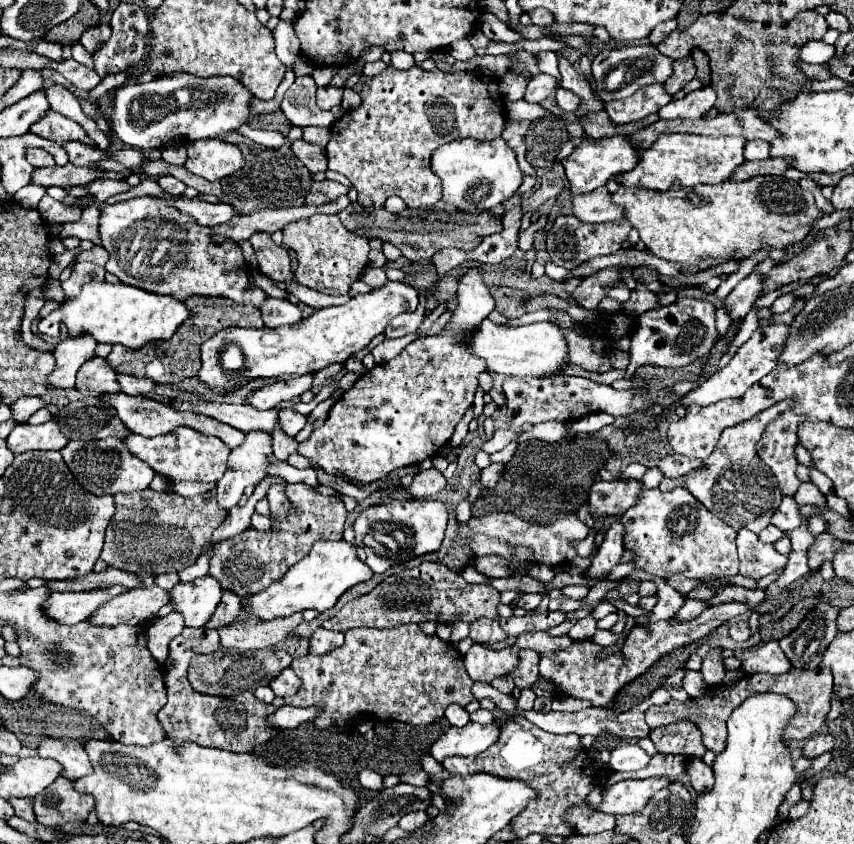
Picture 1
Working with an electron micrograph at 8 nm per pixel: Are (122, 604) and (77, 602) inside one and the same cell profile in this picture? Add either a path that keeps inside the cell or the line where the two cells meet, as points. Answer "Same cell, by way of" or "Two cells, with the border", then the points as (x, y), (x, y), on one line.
Two cells, with the border (88, 620), (88, 618), (101, 605), (103, 605), (104, 602), (110, 601), (113, 597), (116, 597), (117, 595), (124, 593), (124, 590)

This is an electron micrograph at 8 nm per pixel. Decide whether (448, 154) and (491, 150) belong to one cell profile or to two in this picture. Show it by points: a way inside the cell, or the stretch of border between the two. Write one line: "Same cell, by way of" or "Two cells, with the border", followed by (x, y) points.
Same cell, by way of (469, 157)

